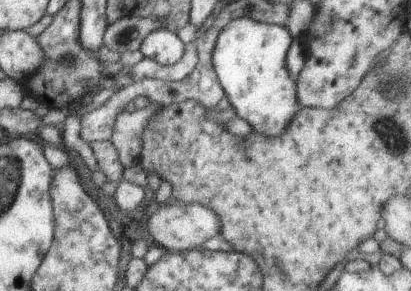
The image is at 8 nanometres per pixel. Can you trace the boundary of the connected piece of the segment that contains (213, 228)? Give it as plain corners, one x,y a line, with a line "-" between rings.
169,200
159,204
154,213
148,216
148,233
154,238
155,244
170,252
183,252
202,248
203,243
219,233
219,217
207,207
200,204
184,204

